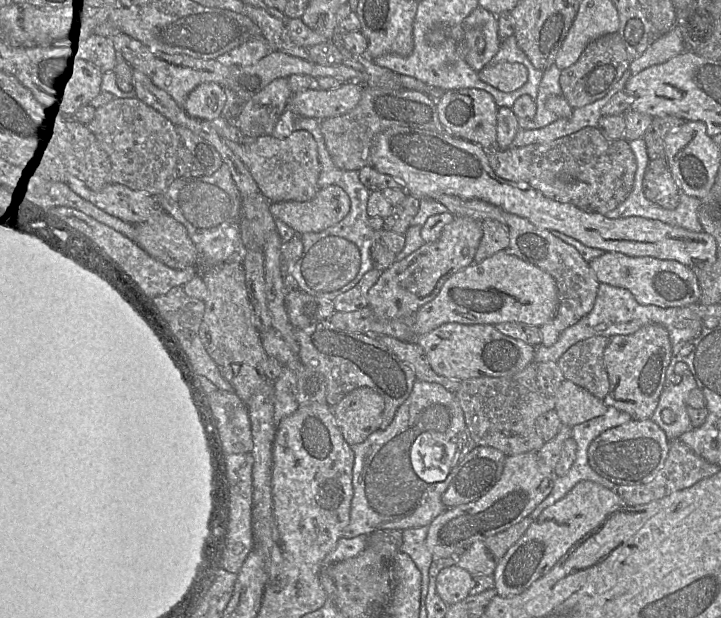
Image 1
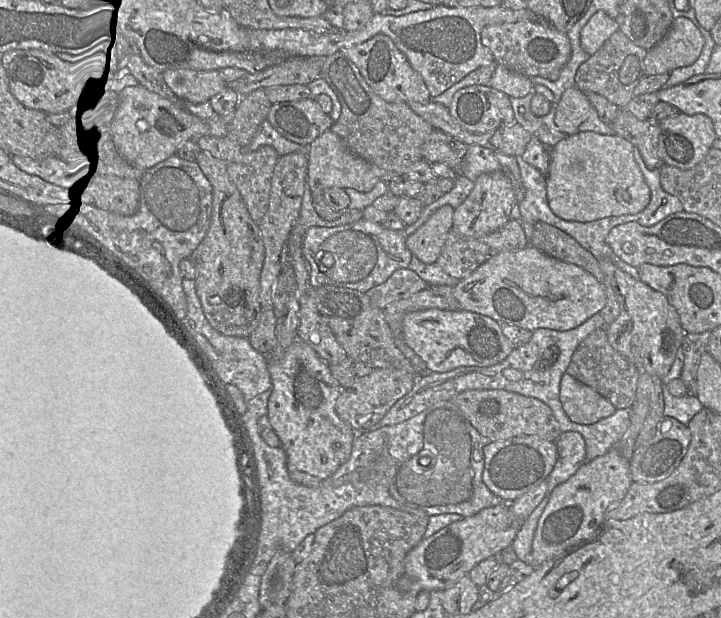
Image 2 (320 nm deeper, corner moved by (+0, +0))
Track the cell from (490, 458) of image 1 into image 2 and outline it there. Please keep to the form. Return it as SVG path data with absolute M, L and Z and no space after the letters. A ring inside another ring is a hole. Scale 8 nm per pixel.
M516 436L507 440L491 441L483 448L482 480L502 502L512 502L547 480L558 459L556 444L538 436Z

